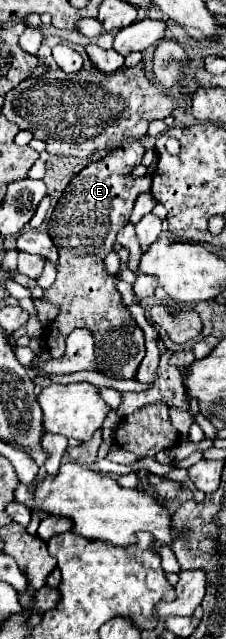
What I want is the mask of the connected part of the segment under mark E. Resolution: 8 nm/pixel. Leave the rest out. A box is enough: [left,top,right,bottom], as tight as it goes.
[42,140,151,380]

